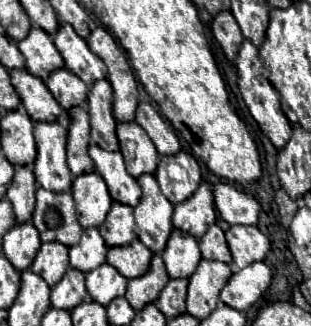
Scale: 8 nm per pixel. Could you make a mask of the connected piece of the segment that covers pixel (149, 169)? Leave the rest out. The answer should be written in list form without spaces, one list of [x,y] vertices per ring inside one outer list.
[[[119,123],[117,137],[121,143],[121,153],[125,157],[127,173],[135,179],[143,173],[153,175],[159,163],[159,153],[149,135],[137,123]]]

